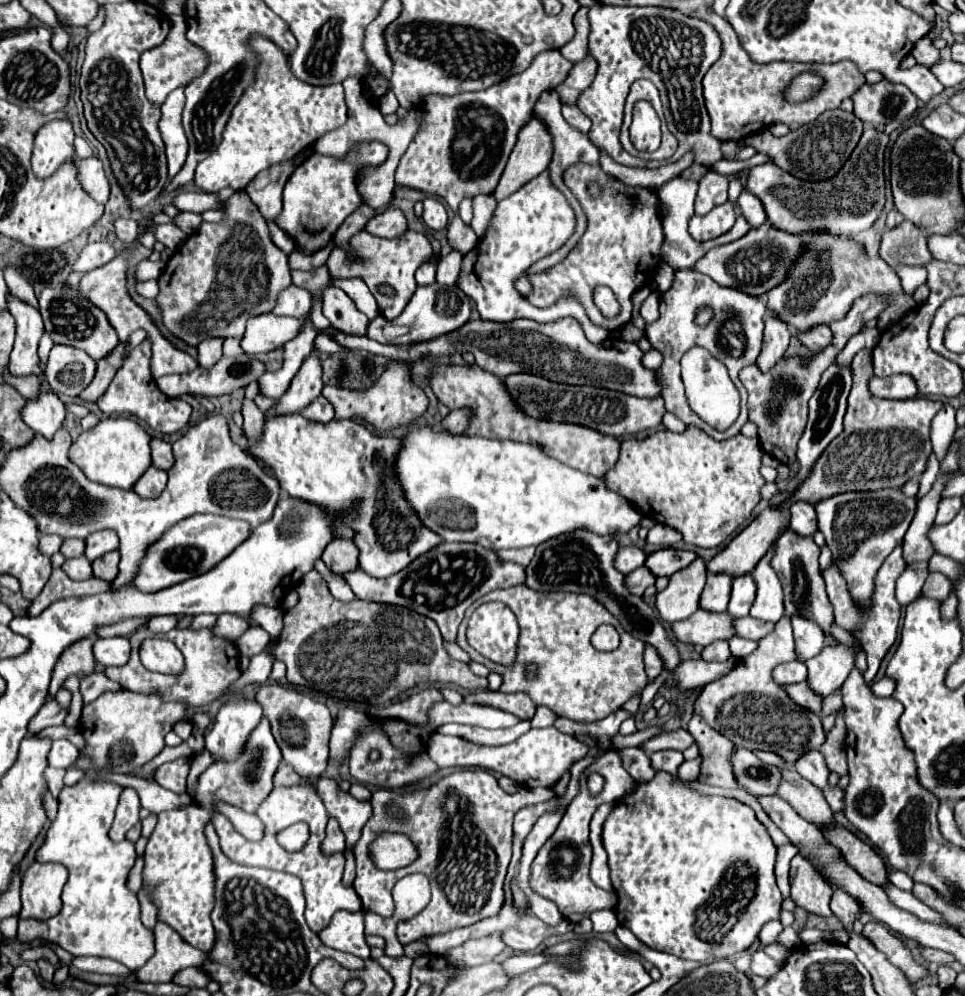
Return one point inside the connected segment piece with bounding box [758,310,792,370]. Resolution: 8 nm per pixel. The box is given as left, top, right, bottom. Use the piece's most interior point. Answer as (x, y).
(777, 334)

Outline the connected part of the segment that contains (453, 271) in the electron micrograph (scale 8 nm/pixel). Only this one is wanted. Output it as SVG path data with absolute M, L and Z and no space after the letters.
M452 252L444 256L436 270L436 282L438 284L456 284L460 268L462 268L462 252Z

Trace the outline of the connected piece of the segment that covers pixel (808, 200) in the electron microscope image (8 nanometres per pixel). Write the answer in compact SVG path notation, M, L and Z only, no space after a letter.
M864 126L864 134L854 148L850 160L838 176L824 182L804 182L788 172L782 172L772 162L752 168L746 180L746 190L754 194L768 216L768 222L784 232L800 234L814 230L830 230L830 234L856 236L870 228L886 202L884 188L884 150L888 134Z

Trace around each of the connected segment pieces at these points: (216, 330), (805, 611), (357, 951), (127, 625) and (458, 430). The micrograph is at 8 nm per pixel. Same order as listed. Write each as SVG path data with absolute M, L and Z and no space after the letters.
M236 192L222 204L222 212L224 218L220 222L202 222L200 228L180 244L158 278L160 294L156 296L156 306L162 314L162 324L188 346L198 346L206 338L240 338L248 316L272 312L278 294L292 282L288 256L270 242L264 216L252 204L250 196L246 192Z
M788 528L778 538L778 548L772 558L772 568L778 574L782 588L784 588L784 608L786 616L804 616L820 626L824 636L834 642L834 636L830 634L830 628L834 626L834 606L828 600L824 580L818 568L818 554L820 548L812 540L812 536L800 536L792 528Z
M338 910L330 924L318 932L318 938L340 952L354 954L358 958L370 958L370 946L364 938L364 922L362 914L352 914L346 910Z
M142 618L126 620L126 622L120 622L118 626L106 626L106 630L98 630L98 636L128 636L128 634L132 634L136 628L140 628L144 624L146 622L142 622Z
M454 410L450 412L448 418L442 420L442 430L450 434L462 434L468 424L468 414L464 410Z

